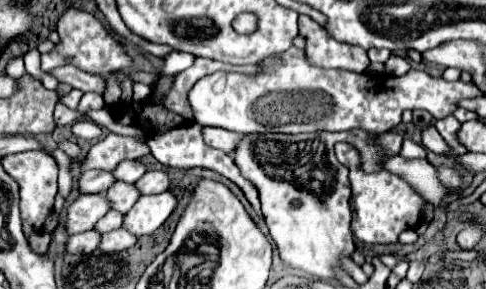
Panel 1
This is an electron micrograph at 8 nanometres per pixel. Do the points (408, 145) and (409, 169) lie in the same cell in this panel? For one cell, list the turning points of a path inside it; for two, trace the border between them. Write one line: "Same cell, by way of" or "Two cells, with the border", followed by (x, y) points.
Two cells, with the border (399, 155), (403, 158), (406, 158), (406, 160), (426, 159)

